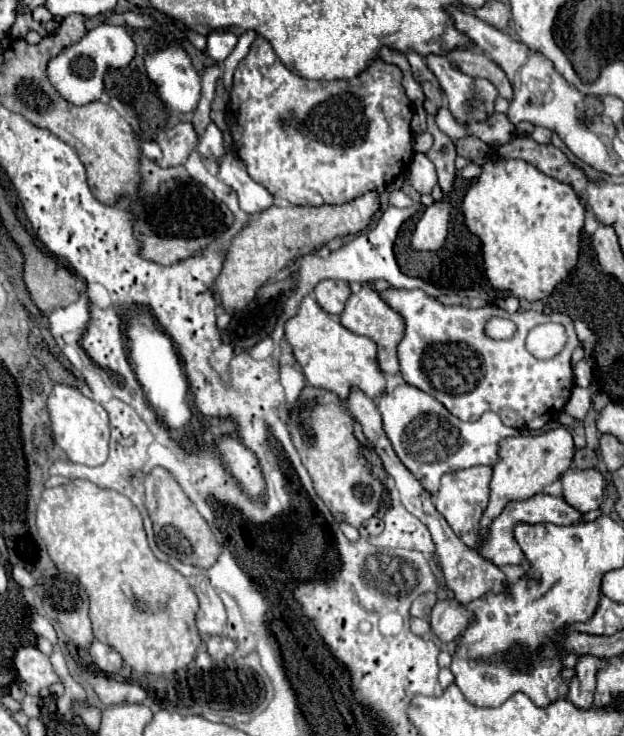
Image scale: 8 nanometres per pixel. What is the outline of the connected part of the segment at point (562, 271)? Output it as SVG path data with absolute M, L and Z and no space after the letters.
M488 161L482 167L482 175L478 177L476 185L472 185L466 193L462 211L468 229L482 241L484 271L494 289L510 291L514 297L526 299L530 303L538 299L548 299L554 293L556 285L566 279L578 263L580 231L584 223L584 207L578 195L570 185L544 175L526 161Z

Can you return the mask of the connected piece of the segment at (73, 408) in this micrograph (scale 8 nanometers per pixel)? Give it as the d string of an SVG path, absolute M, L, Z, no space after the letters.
M54 385L52 393L48 395L46 407L52 421L54 441L72 463L96 467L106 461L109 455L110 417L100 403L84 397L76 387Z

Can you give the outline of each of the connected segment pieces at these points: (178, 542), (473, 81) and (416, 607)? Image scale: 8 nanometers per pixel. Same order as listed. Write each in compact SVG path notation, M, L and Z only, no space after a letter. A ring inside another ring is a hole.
M152 469L144 477L144 505L150 513L152 525L154 525L154 537L160 551L164 551L170 557L178 557L182 563L208 569L216 563L222 547L216 543L216 537L212 533L212 527L202 519L196 505L188 499L188 495L182 491L182 487L176 483L176 479L164 471L164 469ZM176 535L182 537L176 537Z
M430 53L424 59L428 69L438 77L440 87L448 99L448 107L458 123L484 121L492 115L498 91L488 79L464 75L462 71L454 69L450 61L442 55Z
M422 593L422 595L412 603L410 615L412 615L412 617L428 617L430 609L434 607L434 603L436 603L436 595L434 595L434 593Z

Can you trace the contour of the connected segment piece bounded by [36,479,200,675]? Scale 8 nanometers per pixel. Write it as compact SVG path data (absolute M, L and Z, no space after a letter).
M72 479L66 485L44 489L38 503L36 527L56 567L62 573L72 573L86 589L96 639L116 649L130 669L150 675L168 675L186 667L194 659L200 645L200 635L194 623L198 599L190 583L178 571L152 555L142 517L128 497L112 489L96 487L84 479Z

